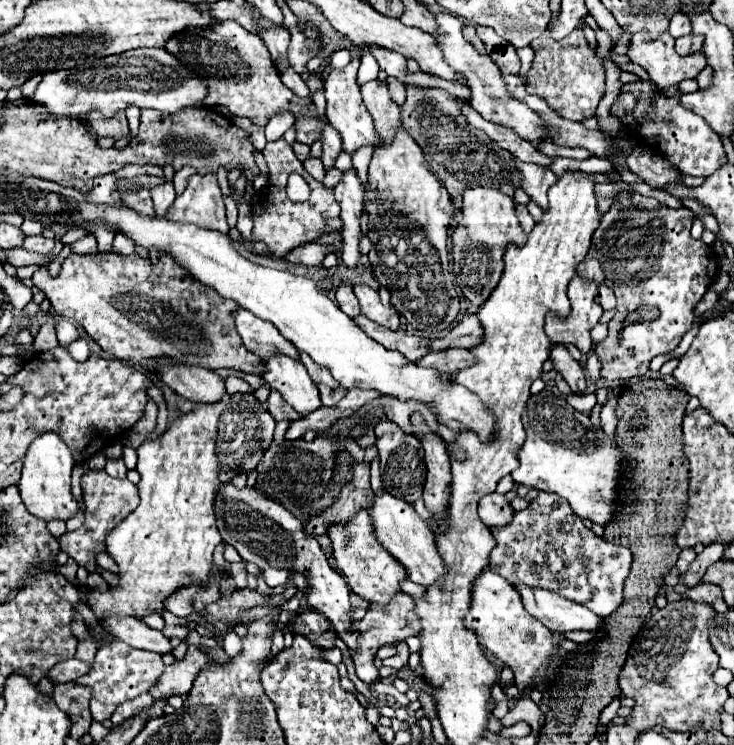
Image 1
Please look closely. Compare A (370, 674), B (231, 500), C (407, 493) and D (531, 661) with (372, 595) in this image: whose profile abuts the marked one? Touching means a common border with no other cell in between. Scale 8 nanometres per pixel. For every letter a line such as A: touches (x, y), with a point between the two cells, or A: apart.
A: touches (388, 602)
B: touches (344, 578)
C: apart
D: apart

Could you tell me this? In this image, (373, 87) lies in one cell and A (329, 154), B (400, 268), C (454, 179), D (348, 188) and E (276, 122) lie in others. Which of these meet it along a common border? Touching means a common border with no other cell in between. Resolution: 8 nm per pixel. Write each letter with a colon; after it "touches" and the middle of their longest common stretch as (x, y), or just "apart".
A: apart
B: touches (393, 137)
C: touches (400, 116)
D: apart
E: apart

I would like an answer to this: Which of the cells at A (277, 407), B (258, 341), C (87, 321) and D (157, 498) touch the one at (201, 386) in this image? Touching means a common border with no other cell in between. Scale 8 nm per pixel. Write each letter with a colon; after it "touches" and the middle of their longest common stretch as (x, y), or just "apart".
A: apart
B: apart
C: touches (187, 364)
D: touches (209, 403)

